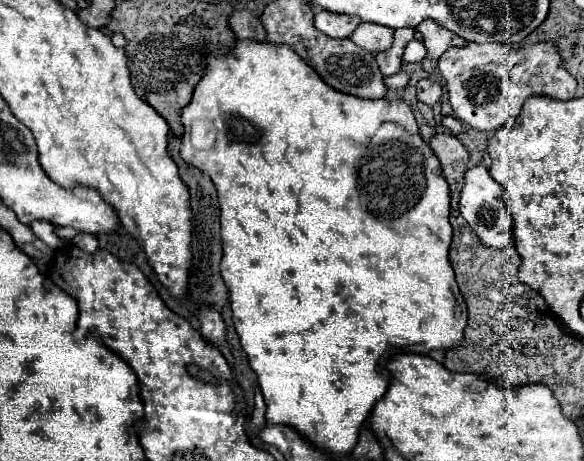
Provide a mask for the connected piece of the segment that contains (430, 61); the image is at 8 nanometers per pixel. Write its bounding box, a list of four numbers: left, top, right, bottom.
[416,19,466,75]

